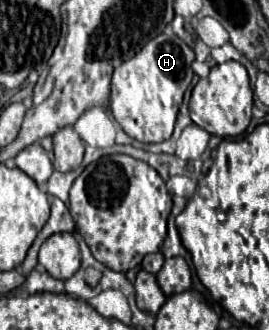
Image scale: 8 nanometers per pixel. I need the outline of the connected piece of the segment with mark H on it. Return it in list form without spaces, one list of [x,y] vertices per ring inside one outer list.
[[[157,35],[137,55],[121,63],[111,79],[111,113],[121,129],[143,143],[159,143],[171,137],[185,89],[191,85],[193,49],[177,35]]]

